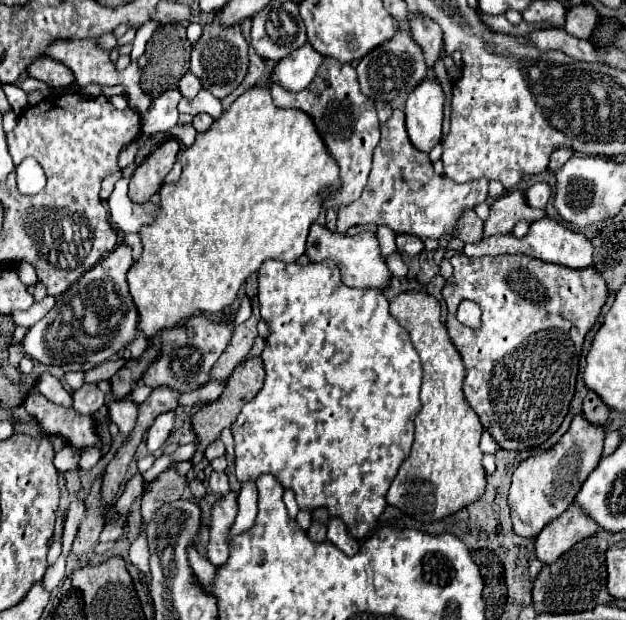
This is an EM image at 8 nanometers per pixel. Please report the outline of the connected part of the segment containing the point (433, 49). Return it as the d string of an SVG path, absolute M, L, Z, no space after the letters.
M411 16L409 24L411 24L413 40L421 46L421 50L425 54L427 66L433 68L439 58L439 52L443 48L441 28L437 28L437 24L433 24L433 20L421 20L419 16Z

